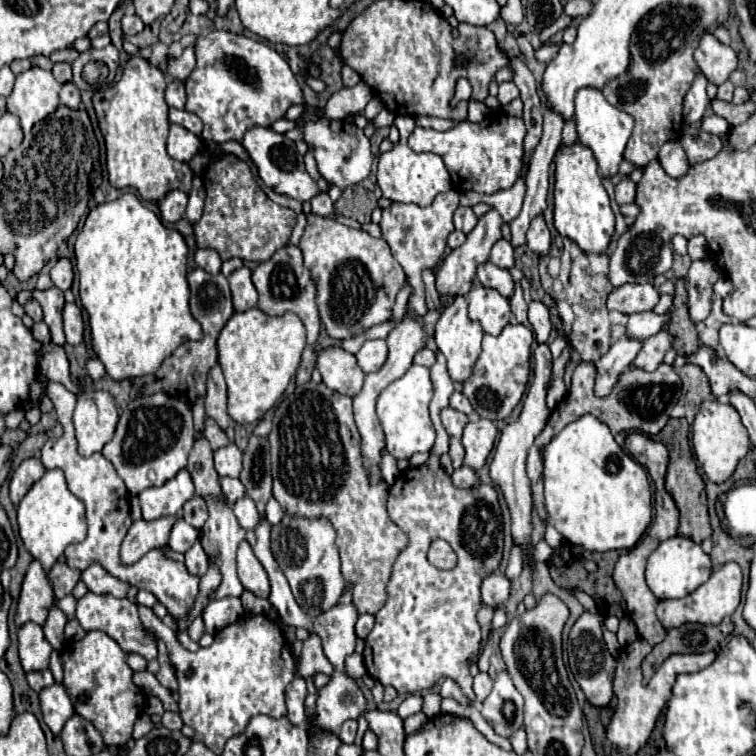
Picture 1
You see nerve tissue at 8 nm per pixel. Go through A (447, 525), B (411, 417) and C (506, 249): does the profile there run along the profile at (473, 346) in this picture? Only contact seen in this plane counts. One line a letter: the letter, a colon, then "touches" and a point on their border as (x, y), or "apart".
A: touches (446, 363)
B: apart
C: apart

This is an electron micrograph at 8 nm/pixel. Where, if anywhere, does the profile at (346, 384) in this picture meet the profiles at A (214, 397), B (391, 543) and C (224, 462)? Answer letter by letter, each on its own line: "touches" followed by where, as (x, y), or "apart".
A: apart
B: touches (334, 391)
C: apart

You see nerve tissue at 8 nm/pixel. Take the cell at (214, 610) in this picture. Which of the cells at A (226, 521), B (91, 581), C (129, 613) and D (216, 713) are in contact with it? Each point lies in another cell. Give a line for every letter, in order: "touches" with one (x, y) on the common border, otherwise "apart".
A: touches (224, 597)
B: apart
C: apart
D: touches (224, 627)

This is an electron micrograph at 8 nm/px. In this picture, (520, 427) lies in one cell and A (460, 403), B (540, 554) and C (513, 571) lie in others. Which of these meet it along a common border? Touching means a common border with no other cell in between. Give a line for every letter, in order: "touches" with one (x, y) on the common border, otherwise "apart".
A: apart
B: touches (532, 555)
C: touches (521, 552)

